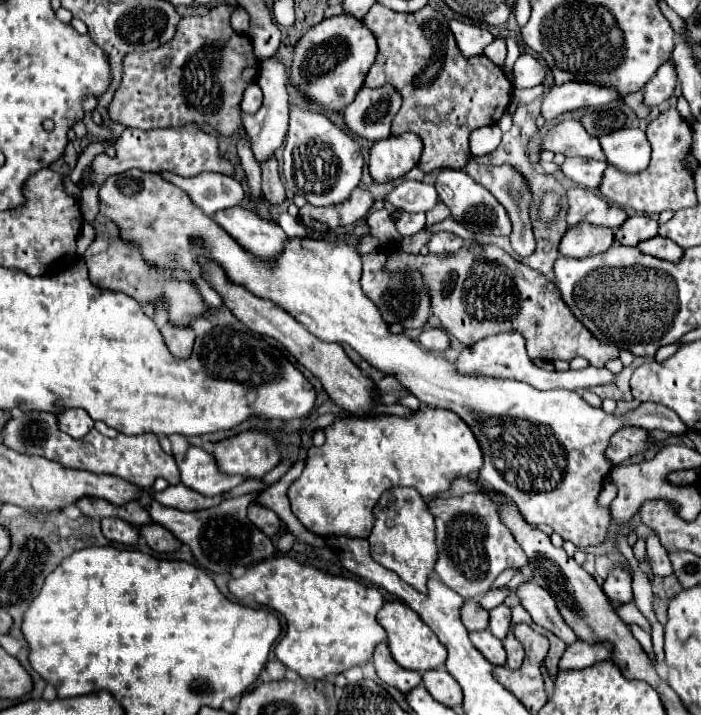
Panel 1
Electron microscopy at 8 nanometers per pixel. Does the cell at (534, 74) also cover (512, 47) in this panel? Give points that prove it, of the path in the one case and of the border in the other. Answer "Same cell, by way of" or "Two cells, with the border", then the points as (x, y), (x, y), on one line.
Two cells, with the border (510, 76), (513, 70), (513, 66), (517, 61), (517, 58), (519, 58), (521, 54)

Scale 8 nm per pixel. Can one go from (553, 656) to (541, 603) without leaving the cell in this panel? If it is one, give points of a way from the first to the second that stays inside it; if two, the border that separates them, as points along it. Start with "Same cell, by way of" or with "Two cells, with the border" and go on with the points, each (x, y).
Two cells, with the border (533, 625), (539, 625), (543, 628), (546, 628), (549, 632), (555, 634), (555, 636), (558, 636), (563, 642), (565, 642), (566, 645)

